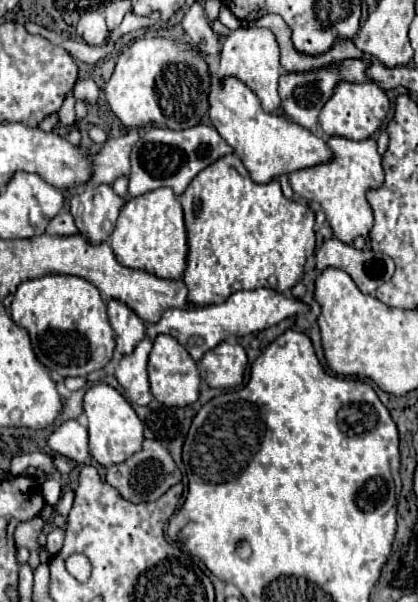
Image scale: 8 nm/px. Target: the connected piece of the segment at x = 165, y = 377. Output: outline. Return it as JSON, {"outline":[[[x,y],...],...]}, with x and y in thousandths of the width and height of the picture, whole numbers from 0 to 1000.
{"outline":[[[373,556],[373,563],[364,566],[364,583],[354,596],[354,630],[359,630],[359,650],[383,669],[445,676],[474,663],[478,650],[474,610],[464,596],[450,590],[450,583],[407,556]]]}

